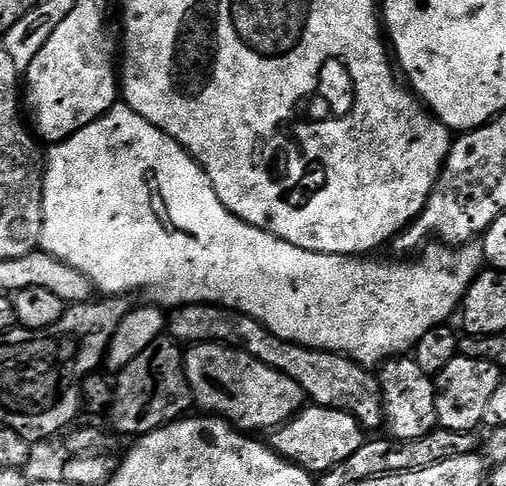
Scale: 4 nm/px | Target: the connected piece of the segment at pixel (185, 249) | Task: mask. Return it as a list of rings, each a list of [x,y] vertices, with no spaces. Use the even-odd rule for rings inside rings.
[[[128,107],[110,109],[96,125],[83,127],[83,131],[79,131],[74,137],[68,137],[66,141],[56,142],[50,149],[53,150],[50,151],[49,158],[44,158],[43,161],[43,231],[40,248],[55,259],[75,267],[75,271],[87,275],[98,294],[130,295],[129,293],[137,293],[142,289],[154,297],[150,298],[158,306],[168,307],[170,310],[181,305],[224,305],[227,309],[251,315],[251,319],[263,323],[263,327],[279,335],[279,339],[299,343],[308,349],[342,353],[344,357],[366,367],[377,367],[394,357],[408,354],[413,346],[419,343],[419,339],[423,339],[423,335],[431,331],[431,327],[446,324],[450,320],[449,316],[458,312],[465,293],[485,265],[485,253],[477,243],[460,247],[430,243],[420,250],[416,259],[397,259],[401,261],[369,261],[373,259],[362,259],[357,255],[340,257],[334,253],[316,253],[303,247],[295,247],[259,227],[241,221],[234,213],[227,211],[227,207],[223,207],[223,203],[215,195],[211,179],[207,179],[201,164],[182,145],[175,143],[171,135],[159,131],[159,127],[147,123],[143,115]]]

